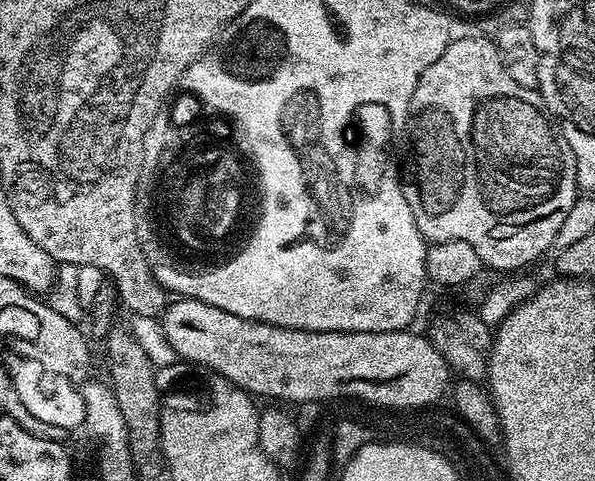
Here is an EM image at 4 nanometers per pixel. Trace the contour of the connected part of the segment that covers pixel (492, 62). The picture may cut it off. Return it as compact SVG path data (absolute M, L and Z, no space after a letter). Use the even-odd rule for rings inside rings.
M456 36L445 47L445 51L441 51L440 57L425 70L425 75L421 75L421 79L417 79L417 87L413 87L413 99L409 103L409 111L407 112L407 123L402 126L401 137L403 133L403 161L401 157L401 177L405 182L403 194L409 203L409 211L413 211L413 219L417 223L417 227L421 231L424 241L434 243L437 241L460 241L461 243L469 243L469 247L473 247L473 251L477 251L477 255L483 261L484 266L491 269L515 269L511 271L523 271L526 265L531 265L543 252L554 246L557 239L557 231L561 231L561 223L565 223L565 215L569 215L569 210L575 206L577 200L577 186L575 183L575 160L571 154L571 148L566 139L563 138L562 132L557 128L556 122L550 113L547 112L547 104L543 102L543 97L535 89L529 87L521 87L521 83L513 80L513 75L509 75L507 64L503 62L503 56L499 53L499 48L495 46L494 40L488 37L459 37Z

